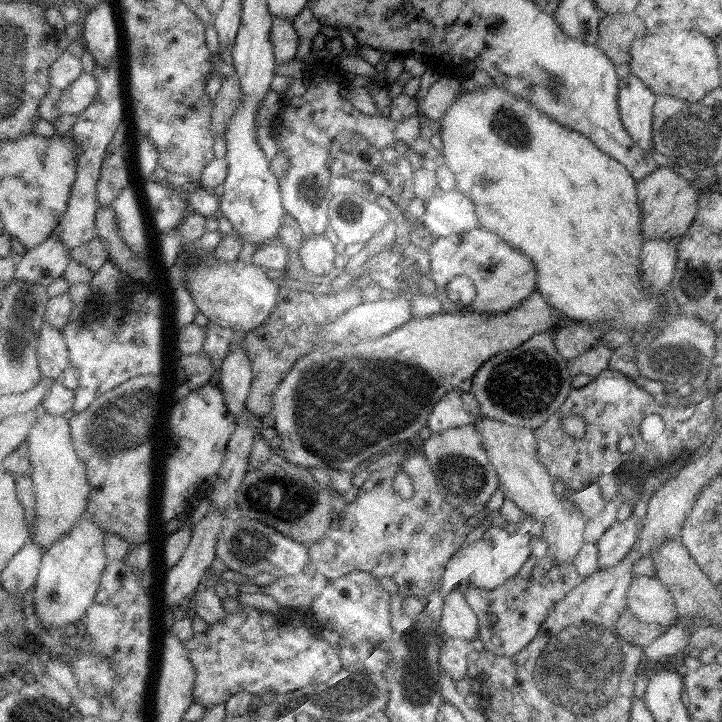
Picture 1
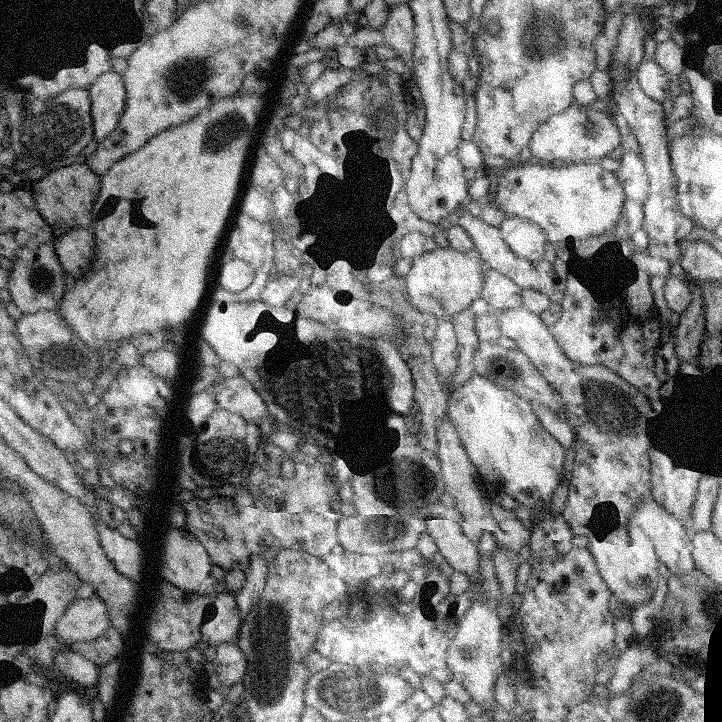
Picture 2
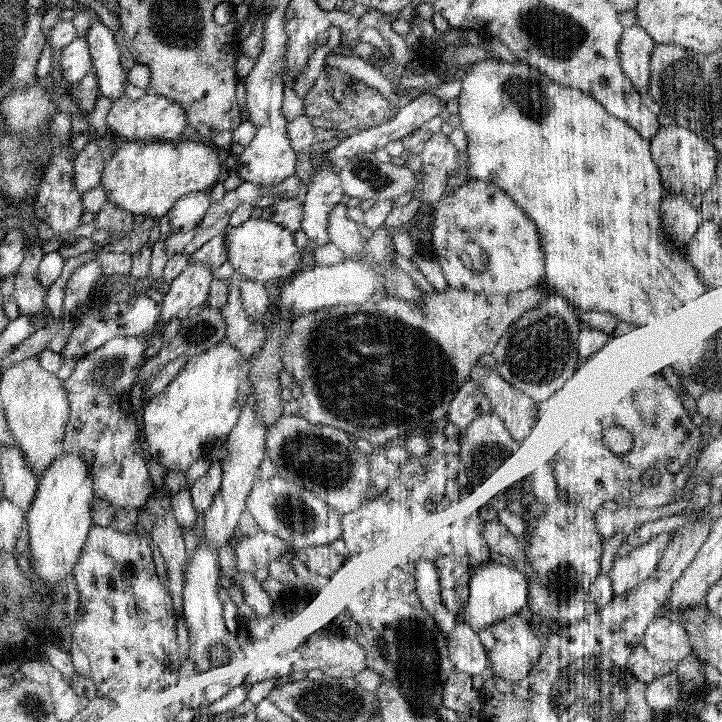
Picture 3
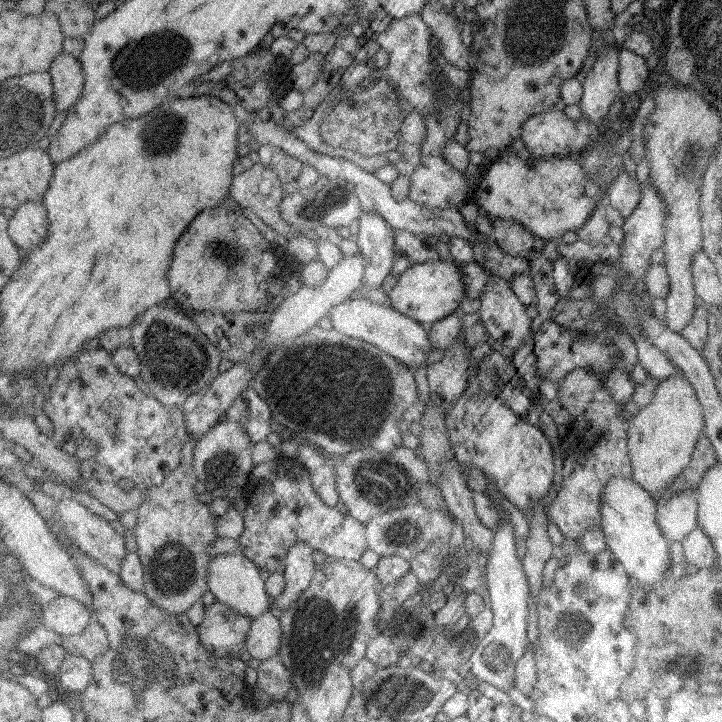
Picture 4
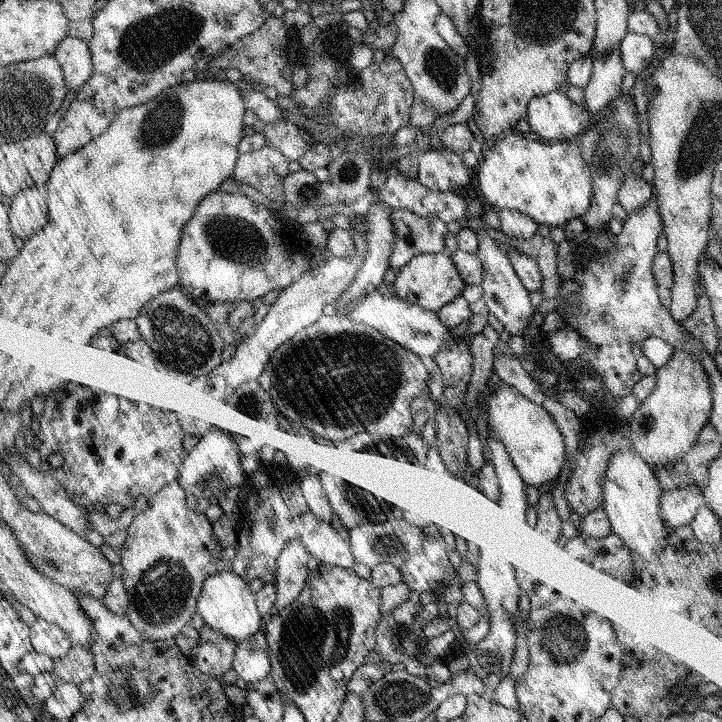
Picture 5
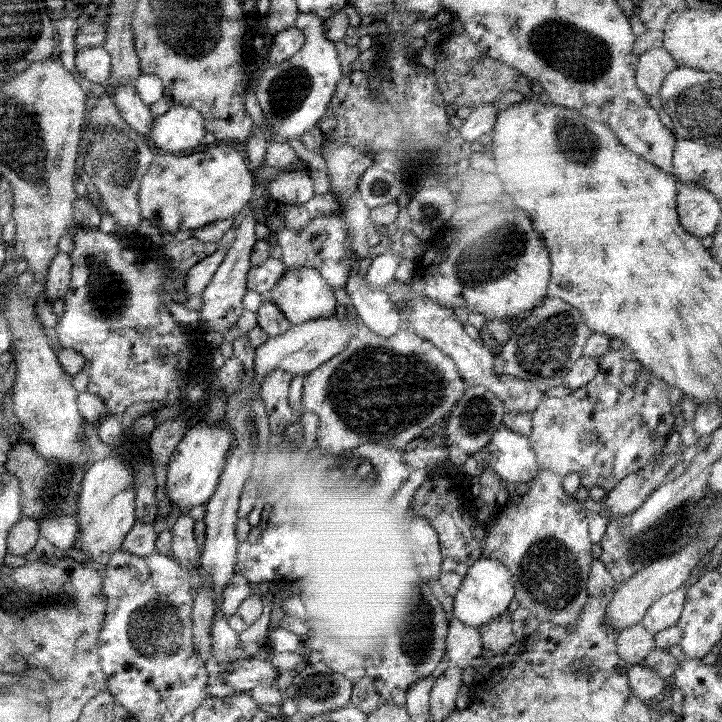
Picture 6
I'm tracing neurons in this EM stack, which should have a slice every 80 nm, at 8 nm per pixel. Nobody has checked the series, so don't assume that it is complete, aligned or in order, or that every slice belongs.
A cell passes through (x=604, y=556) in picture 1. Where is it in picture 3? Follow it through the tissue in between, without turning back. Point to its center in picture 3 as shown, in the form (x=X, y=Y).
(x=627, y=573)

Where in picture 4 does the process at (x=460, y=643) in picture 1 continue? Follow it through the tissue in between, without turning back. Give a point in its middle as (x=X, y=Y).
(x=273, y=679)

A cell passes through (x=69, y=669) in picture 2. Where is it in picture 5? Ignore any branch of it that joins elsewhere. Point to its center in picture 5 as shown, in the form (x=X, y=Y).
(x=64, y=701)

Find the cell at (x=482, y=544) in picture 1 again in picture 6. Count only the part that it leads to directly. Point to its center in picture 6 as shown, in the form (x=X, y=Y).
(x=488, y=589)

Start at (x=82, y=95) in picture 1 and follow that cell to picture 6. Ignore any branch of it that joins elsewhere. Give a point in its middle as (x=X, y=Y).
(x=94, y=65)

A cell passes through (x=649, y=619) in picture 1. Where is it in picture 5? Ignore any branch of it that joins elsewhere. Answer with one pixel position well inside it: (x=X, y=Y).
(x=46, y=638)

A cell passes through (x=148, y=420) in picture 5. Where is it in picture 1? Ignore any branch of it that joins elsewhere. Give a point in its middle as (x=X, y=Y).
(x=613, y=405)

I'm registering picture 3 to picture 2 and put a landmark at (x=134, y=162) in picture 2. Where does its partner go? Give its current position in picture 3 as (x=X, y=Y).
(x=611, y=126)

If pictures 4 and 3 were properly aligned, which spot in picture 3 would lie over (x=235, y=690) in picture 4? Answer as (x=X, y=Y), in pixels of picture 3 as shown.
(x=499, y=710)

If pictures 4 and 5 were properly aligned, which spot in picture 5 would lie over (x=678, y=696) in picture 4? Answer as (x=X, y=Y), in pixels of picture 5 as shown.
(x=670, y=711)

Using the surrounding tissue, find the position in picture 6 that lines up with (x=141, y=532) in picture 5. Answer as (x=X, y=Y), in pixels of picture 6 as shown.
(x=569, y=511)

